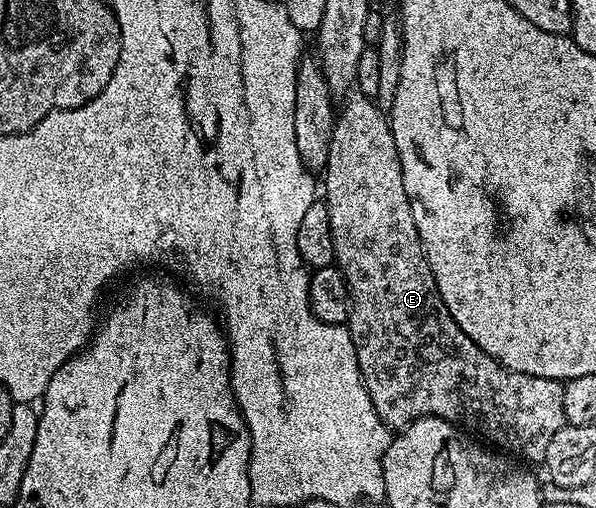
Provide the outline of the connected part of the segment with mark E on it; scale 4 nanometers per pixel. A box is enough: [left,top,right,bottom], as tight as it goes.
[321,92,565,463]

